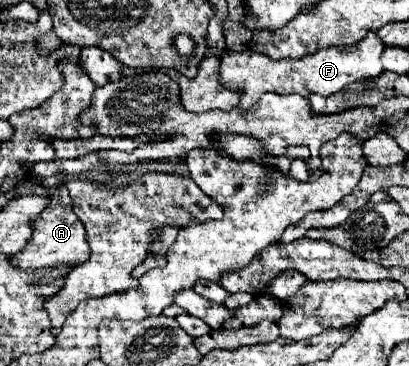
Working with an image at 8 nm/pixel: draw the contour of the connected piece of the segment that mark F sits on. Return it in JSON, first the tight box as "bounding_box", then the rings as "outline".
{"bounding_box":[220,30,384,108],"outline":[[[376,30],[364,38],[364,42],[358,42],[356,46],[330,46],[322,48],[316,54],[308,54],[300,60],[272,60],[266,54],[258,54],[252,50],[244,52],[224,52],[222,54],[222,64],[220,64],[220,82],[228,88],[242,90],[242,100],[240,108],[252,108],[262,94],[266,92],[276,92],[276,94],[320,94],[320,96],[332,96],[340,92],[344,86],[356,82],[356,80],[366,80],[382,74],[382,64],[380,64],[380,54],[384,50],[384,44],[380,38],[376,38]]]}

